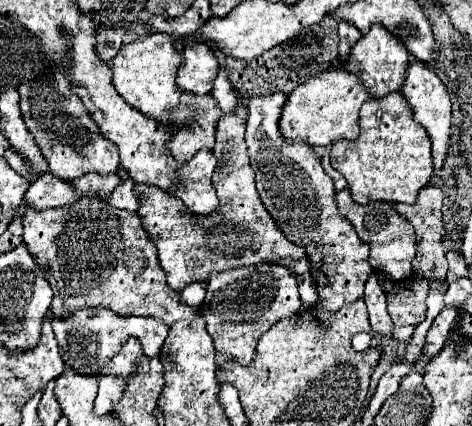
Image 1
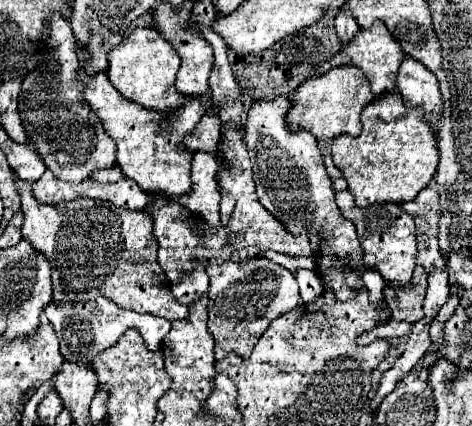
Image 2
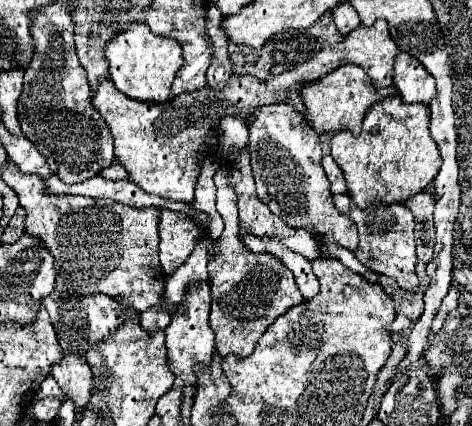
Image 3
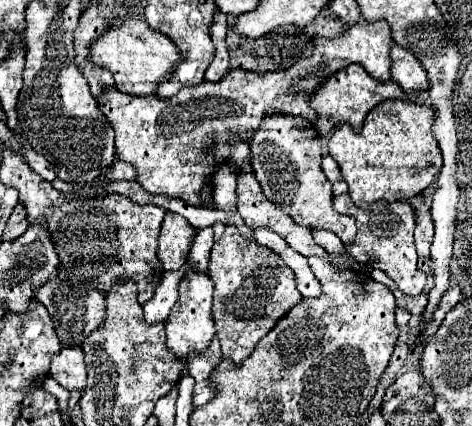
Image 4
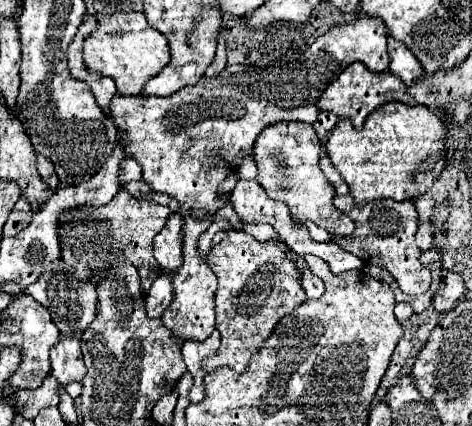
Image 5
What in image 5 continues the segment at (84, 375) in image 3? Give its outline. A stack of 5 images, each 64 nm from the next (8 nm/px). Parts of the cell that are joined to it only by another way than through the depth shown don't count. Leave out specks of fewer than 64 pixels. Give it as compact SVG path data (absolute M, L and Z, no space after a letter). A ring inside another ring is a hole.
M60 336L58 344L50 350L52 360L52 374L58 378L60 384L66 384L70 380L82 382L86 374L82 350L80 350L80 338L78 336Z

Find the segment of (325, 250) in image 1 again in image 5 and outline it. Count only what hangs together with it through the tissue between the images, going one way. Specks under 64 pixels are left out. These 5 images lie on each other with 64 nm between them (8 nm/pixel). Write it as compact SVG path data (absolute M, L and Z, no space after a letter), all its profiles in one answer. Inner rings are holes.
M280 122L264 128L254 144L254 160L260 170L260 184L272 200L280 200L290 208L296 220L312 220L330 234L350 236L354 232L352 218L338 212L332 204L336 192L318 168L320 140L312 124L302 122Z

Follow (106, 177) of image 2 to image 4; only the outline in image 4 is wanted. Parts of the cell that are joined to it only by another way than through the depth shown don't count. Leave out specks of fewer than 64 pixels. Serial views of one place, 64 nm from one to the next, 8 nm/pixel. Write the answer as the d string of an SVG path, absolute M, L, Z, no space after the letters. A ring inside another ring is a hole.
M114 160L114 166L108 170L110 180L136 180L136 168L130 162Z

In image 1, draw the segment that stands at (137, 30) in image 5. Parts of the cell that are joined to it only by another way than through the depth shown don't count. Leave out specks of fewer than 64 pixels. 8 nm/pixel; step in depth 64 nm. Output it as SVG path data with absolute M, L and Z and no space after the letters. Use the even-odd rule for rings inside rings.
M146 32L144 36L138 36L136 40L124 44L120 52L112 58L110 68L114 88L130 106L138 108L150 118L156 118L164 124L174 124L178 128L178 132L170 138L168 148L176 158L180 158L180 162L186 162L194 156L194 152L202 148L214 148L216 124L222 112L212 96L188 94L176 86L176 70L180 68L182 60L172 42L174 40L170 34ZM190 116L194 116L192 122L188 122Z

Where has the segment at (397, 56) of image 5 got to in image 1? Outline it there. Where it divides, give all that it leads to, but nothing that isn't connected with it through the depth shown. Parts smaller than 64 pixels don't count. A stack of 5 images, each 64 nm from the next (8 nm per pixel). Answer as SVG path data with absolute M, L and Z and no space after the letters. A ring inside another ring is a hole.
M412 62L406 68L406 78L402 84L402 96L414 110L414 120L422 124L432 138L432 156L434 156L434 172L442 168L442 160L448 152L448 136L450 136L450 98L442 80L422 62Z

